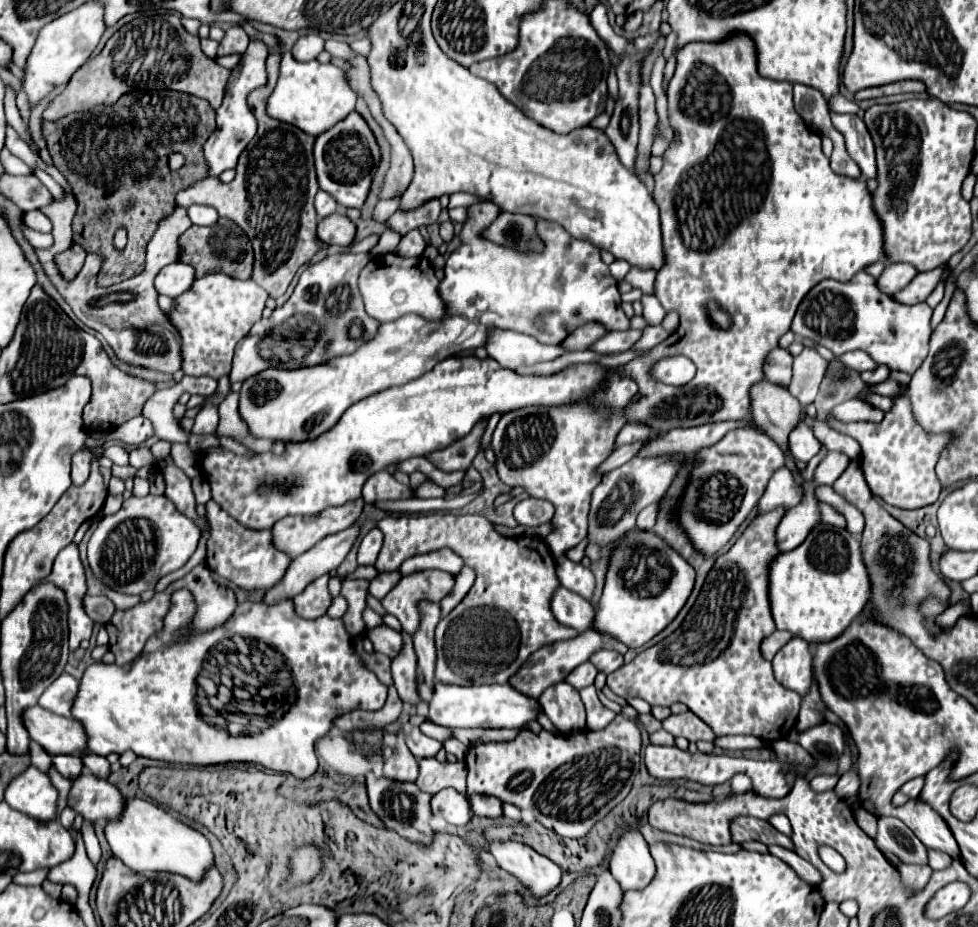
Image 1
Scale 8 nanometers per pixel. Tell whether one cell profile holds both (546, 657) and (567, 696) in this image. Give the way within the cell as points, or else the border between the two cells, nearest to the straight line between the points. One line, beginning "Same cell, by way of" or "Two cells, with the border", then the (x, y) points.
Two cells, with the border (538, 698), (548, 687), (551, 687), (552, 685), (556, 685), (556, 683), (566, 680)

